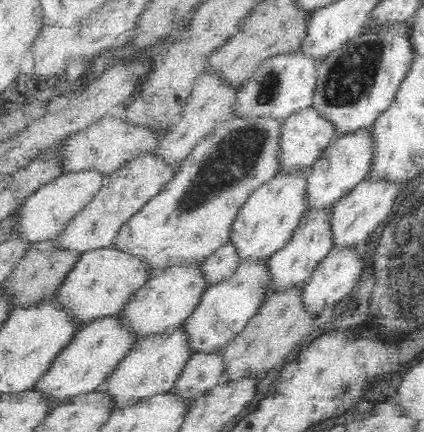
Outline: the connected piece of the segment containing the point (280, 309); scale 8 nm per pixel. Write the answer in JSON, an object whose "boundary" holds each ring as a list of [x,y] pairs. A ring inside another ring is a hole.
{"boundary":[[[301,287],[266,294],[256,314],[250,318],[242,332],[220,351],[223,367],[218,384],[224,385],[244,378],[257,379],[262,376],[262,372],[274,370],[276,366],[284,364],[284,360],[299,349],[298,344],[312,333],[315,322],[311,314],[302,308],[300,291]]]}

